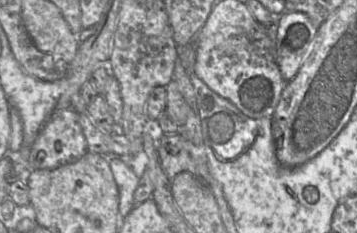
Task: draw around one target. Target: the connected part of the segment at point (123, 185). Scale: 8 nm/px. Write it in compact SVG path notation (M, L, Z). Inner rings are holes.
M119 157L109 158L109 166L112 171L119 193L119 215L126 217L135 207L134 192L139 178L133 168Z

